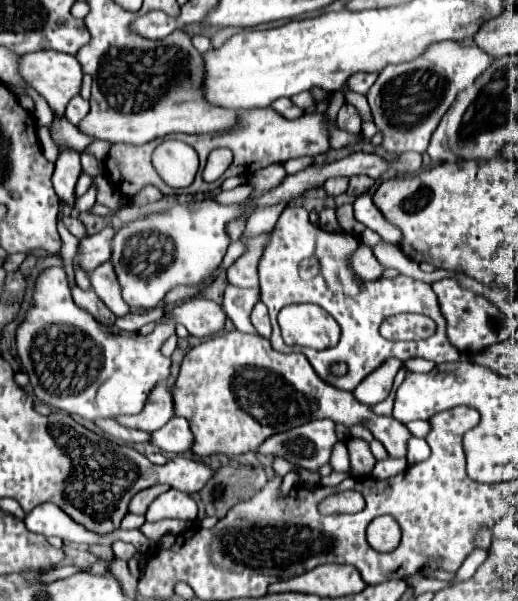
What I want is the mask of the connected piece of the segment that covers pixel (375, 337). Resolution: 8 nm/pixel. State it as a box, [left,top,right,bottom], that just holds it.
[260,206,460,392]

